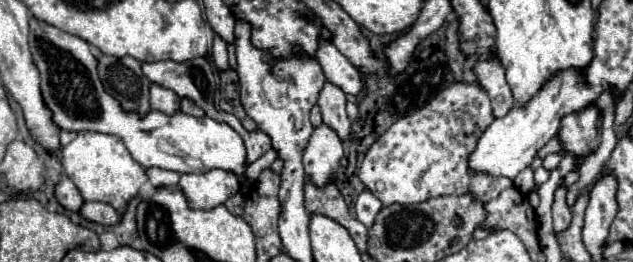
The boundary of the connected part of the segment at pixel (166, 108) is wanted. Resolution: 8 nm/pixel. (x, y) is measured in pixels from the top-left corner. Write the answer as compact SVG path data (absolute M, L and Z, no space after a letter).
M152 84L150 86L150 106L154 110L160 110L160 112L176 112L180 110L180 98L176 92L164 88L164 86L158 86L158 84Z

